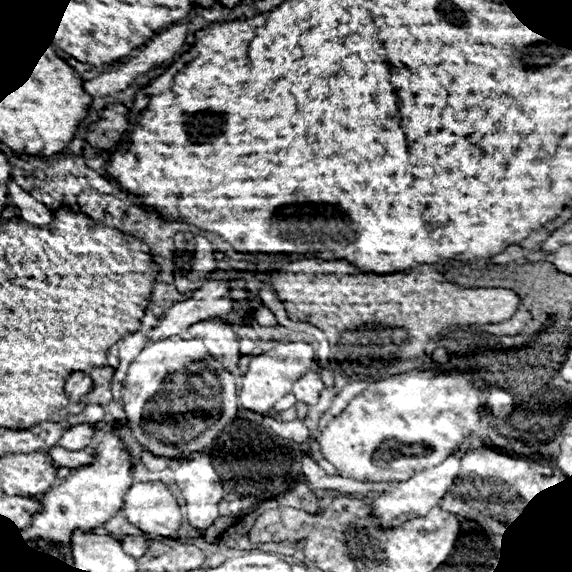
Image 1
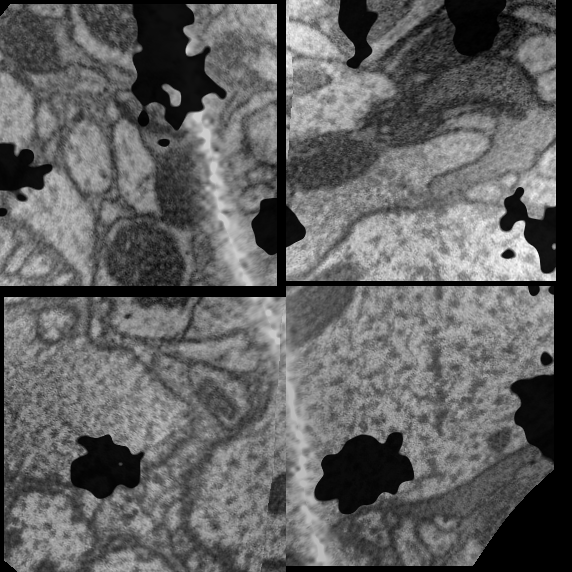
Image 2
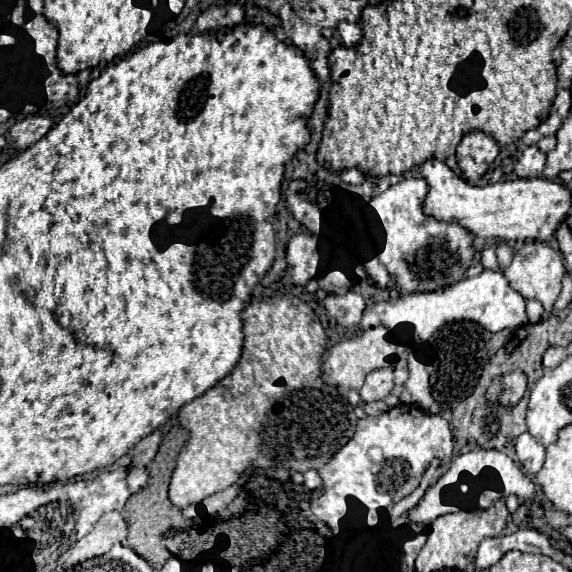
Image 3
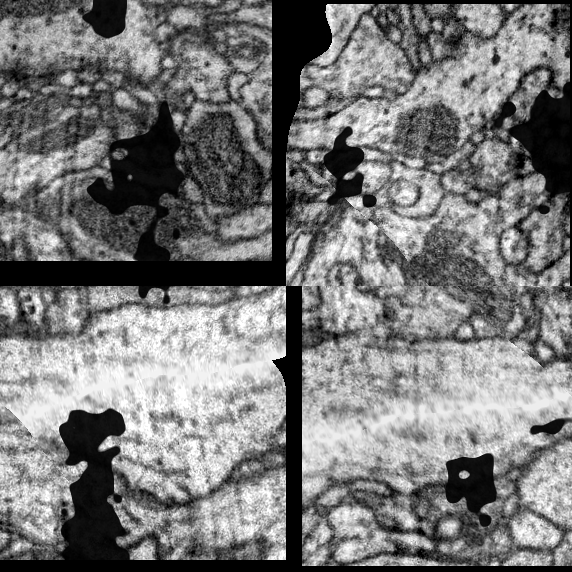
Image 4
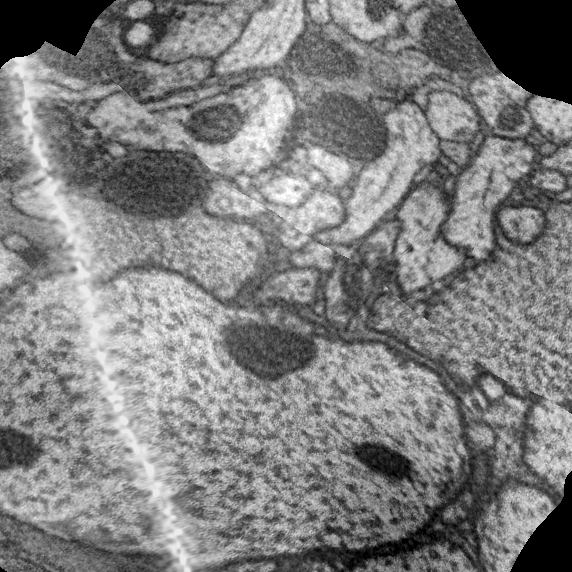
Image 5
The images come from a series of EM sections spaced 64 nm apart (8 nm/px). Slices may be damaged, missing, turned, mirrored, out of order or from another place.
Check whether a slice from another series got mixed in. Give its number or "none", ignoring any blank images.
4

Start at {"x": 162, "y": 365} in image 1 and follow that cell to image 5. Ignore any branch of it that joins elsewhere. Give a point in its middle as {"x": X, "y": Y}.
{"x": 423, "y": 260}

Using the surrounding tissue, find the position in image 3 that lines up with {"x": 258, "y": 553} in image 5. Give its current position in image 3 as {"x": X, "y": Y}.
{"x": 46, "y": 139}

